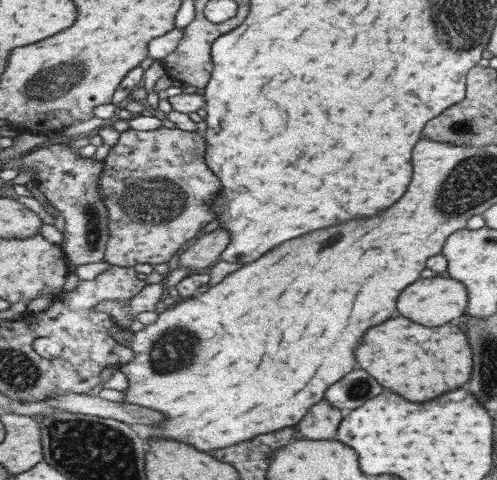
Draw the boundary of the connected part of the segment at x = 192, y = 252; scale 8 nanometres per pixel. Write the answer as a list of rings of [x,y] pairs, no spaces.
[[[219,228],[200,238],[180,257],[180,267],[191,268],[192,273],[208,271],[223,258],[224,252],[232,244],[228,230]]]

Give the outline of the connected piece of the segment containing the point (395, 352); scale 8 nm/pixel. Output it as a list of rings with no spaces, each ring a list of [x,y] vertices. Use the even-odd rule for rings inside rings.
[[[398,316],[376,328],[370,328],[368,340],[360,344],[360,366],[384,388],[390,388],[410,402],[426,402],[448,390],[460,388],[470,380],[472,352],[464,332],[454,324],[426,328]]]

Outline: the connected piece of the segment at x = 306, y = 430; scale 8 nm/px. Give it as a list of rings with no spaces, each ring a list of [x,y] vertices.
[[[326,400],[324,404],[316,404],[308,416],[300,423],[300,430],[308,440],[330,440],[336,436],[336,428],[340,426],[342,414],[339,408],[332,408]]]

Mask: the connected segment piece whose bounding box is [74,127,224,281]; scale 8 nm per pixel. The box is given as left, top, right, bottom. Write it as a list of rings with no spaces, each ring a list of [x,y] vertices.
[[[178,127],[143,131],[129,128],[121,133],[118,143],[104,160],[101,191],[110,210],[110,242],[106,250],[106,260],[101,263],[77,266],[75,273],[80,280],[96,280],[102,272],[113,266],[134,267],[136,264],[166,264],[176,254],[188,246],[190,240],[200,236],[200,232],[218,218],[214,210],[216,198],[222,196],[222,180],[212,172],[206,158],[208,140],[202,132],[190,132]]]

